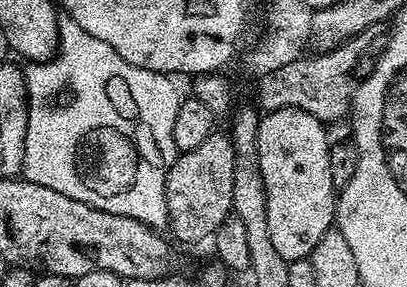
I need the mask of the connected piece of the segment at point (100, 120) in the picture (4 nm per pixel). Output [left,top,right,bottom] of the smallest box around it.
[21,16,180,227]

